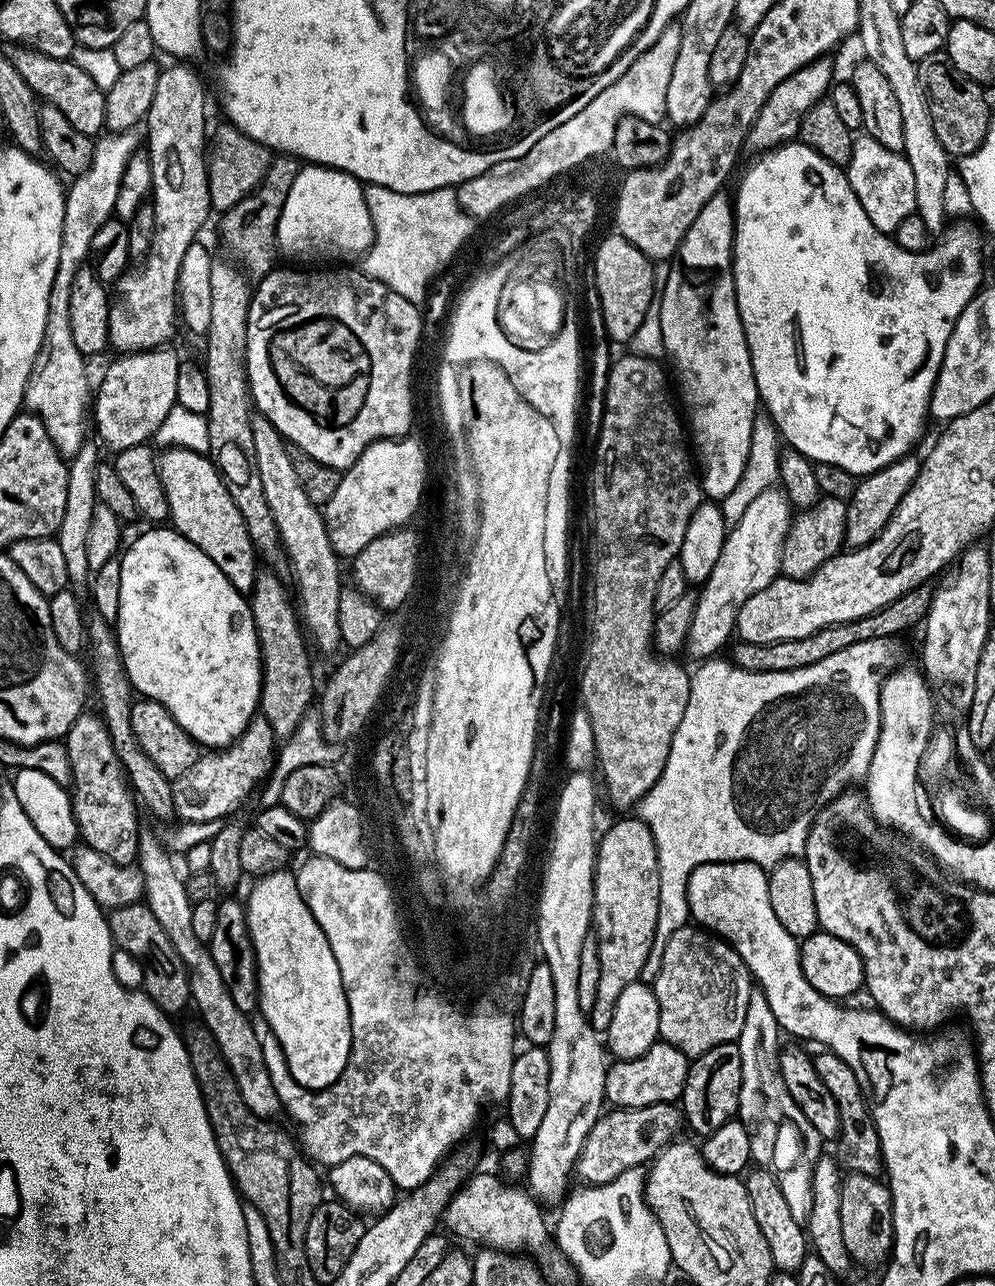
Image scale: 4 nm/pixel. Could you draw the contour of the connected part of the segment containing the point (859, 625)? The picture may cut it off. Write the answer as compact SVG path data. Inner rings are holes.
M921 586L902 594L894 602L890 602L882 610L870 614L866 618L858 618L854 622L842 622L834 626L826 626L810 638L801 640L787 640L786 642L774 642L773 644L746 644L737 643L731 659L736 667L746 672L789 672L798 670L802 666L814 666L814 662L822 662L822 658L830 658L830 654L838 654L838 650L846 650L846 646L854 646L858 642L870 642L871 640L891 641L892 636L904 632L921 623L928 614L928 607L932 601L933 589Z

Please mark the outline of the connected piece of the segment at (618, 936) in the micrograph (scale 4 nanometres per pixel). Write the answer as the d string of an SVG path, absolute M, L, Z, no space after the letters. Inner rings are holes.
M633 818L620 820L617 824L610 825L605 832L603 829L596 853L596 875L592 878L592 922L602 966L602 974L598 974L598 998L594 998L590 1013L592 1029L596 1032L607 1033L610 1018L614 1014L614 1002L618 1002L618 997L622 995L622 990L626 990L626 986L640 980L656 933L659 889L658 850L650 826L646 826L639 818Z

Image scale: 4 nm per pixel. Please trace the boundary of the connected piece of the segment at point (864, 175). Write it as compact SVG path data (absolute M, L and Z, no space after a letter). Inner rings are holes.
M860 134L853 139L850 162L846 165L846 175L858 202L862 202L862 210L866 210L866 218L878 226L878 230L894 234L906 218L916 211L914 196L914 170L910 170L910 162L903 152L886 150L882 142L873 136Z

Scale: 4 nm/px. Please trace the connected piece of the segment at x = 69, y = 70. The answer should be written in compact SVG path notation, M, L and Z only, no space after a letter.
M16 46L13 49L11 49L10 55L18 74L22 74L22 78L26 78L30 90L34 90L41 101L62 110L62 114L66 114L66 118L70 118L73 126L82 130L82 134L96 138L105 131L105 89L94 86L94 78L90 78L90 74L86 74L77 64L73 64L71 59L50 58L46 54L34 51L33 48L23 46Z

